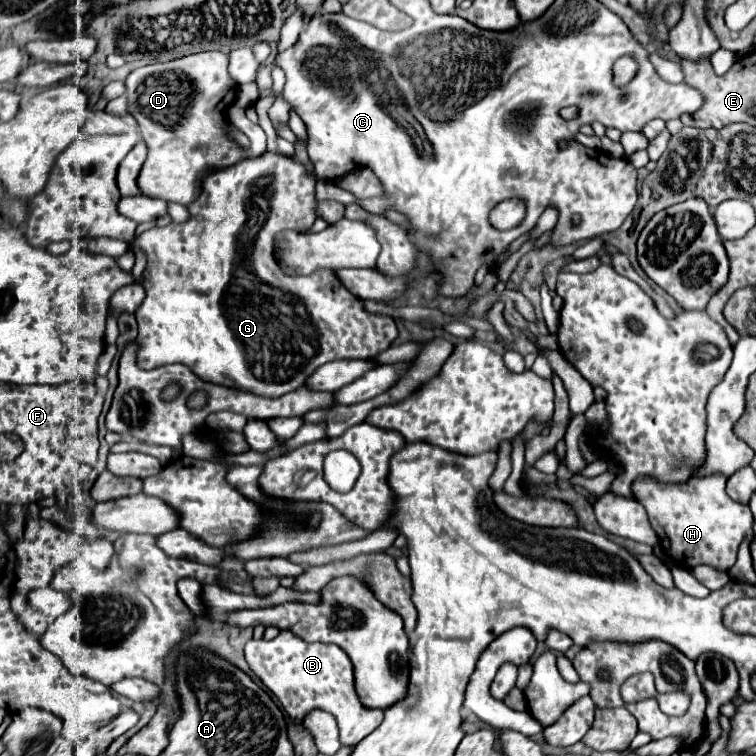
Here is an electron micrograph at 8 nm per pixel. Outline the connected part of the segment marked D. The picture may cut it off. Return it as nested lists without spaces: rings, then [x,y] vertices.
[[[210,50],[200,54],[190,54],[172,62],[164,64],[150,64],[142,66],[128,74],[124,80],[126,94],[128,94],[128,112],[134,116],[134,120],[140,126],[140,134],[148,146],[148,158],[142,166],[138,186],[144,196],[162,198],[166,202],[178,202],[178,204],[192,204],[200,192],[202,192],[202,180],[206,174],[234,166],[248,158],[246,150],[228,134],[228,122],[226,122],[226,110],[234,102],[234,96],[238,94],[238,84],[228,74],[228,56]]]

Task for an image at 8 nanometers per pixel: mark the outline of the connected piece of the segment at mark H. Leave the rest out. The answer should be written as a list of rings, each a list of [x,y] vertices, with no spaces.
[[[692,476],[682,484],[664,484],[656,478],[636,478],[632,482],[634,498],[646,508],[654,532],[658,534],[666,556],[682,568],[710,564],[718,570],[730,570],[736,562],[736,550],[742,540],[752,542],[752,512],[746,504],[734,502],[726,494],[726,476]]]

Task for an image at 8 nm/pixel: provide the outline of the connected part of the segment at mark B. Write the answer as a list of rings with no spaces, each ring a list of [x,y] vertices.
[[[282,630],[270,642],[250,640],[244,652],[250,670],[280,700],[292,720],[304,720],[310,710],[326,710],[336,718],[340,728],[340,742],[344,746],[356,746],[382,724],[384,712],[368,710],[360,702],[354,688],[354,666],[340,646],[308,644],[290,630]]]

